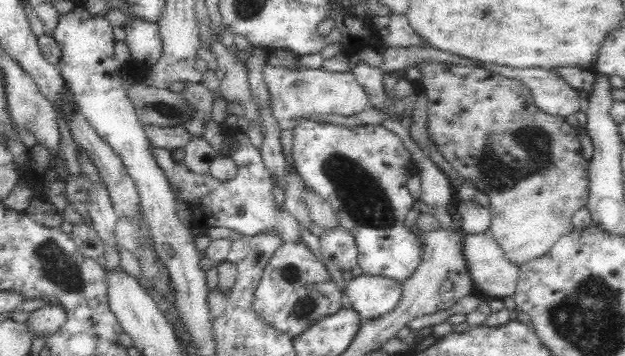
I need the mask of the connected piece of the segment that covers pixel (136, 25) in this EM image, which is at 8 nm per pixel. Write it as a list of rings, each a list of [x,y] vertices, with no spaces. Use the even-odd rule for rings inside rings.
[[[135,17],[128,18],[123,28],[126,34],[124,41],[130,50],[130,61],[125,64],[122,72],[127,72],[133,80],[141,83],[147,70],[157,64],[163,52],[159,27],[158,24]]]

